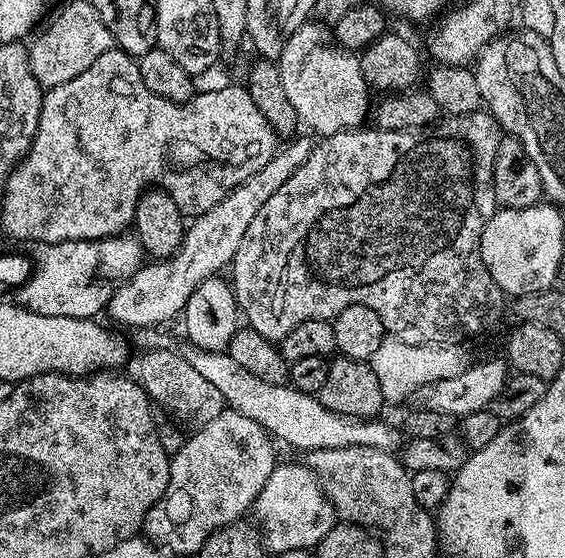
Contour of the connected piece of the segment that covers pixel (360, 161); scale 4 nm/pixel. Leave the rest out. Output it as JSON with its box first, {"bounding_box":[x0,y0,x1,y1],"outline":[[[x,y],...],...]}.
{"bounding_box":[232,111,504,345],"outline":[[[488,111],[465,113],[464,115],[443,116],[437,123],[425,129],[409,129],[408,131],[392,131],[377,127],[359,127],[357,129],[343,129],[340,133],[323,136],[322,141],[311,148],[308,159],[256,211],[256,219],[252,219],[248,231],[244,231],[244,240],[236,251],[232,262],[234,277],[234,298],[238,300],[238,307],[245,324],[254,329],[264,339],[281,343],[300,323],[308,319],[330,321],[344,307],[363,305],[372,307],[376,315],[380,315],[380,323],[384,323],[387,334],[404,343],[413,345],[457,345],[465,342],[465,337],[474,337],[482,333],[498,316],[504,313],[504,294],[502,288],[492,279],[488,267],[482,258],[482,232],[484,227],[499,208],[496,191],[492,187],[492,171],[496,163],[496,151],[503,139],[503,132],[498,127],[498,121]]]}

